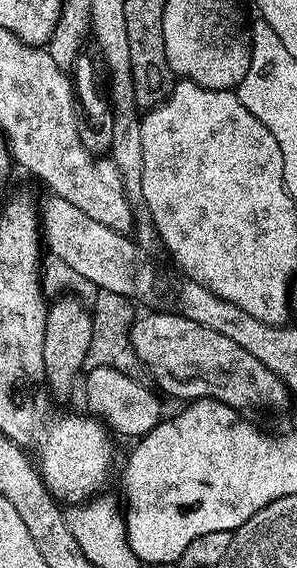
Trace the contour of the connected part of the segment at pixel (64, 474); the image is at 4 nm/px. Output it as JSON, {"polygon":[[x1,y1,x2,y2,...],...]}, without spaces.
{"polygon":[[66,413,56,418,46,429,38,457,36,453,36,468,47,492,55,501,67,506,91,500,101,490,98,488,109,479,110,464,114,461,111,430,97,417,83,413]]}

